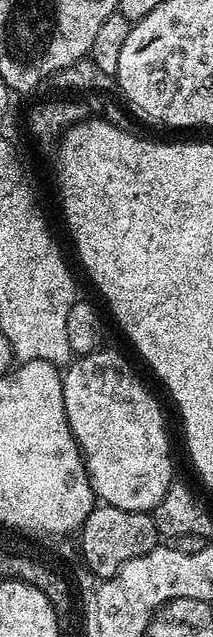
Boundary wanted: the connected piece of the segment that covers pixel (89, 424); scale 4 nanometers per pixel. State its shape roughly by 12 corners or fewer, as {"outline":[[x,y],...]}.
{"outline":[[115,350],[62,371],[96,499],[154,511],[176,477],[158,400]]}

